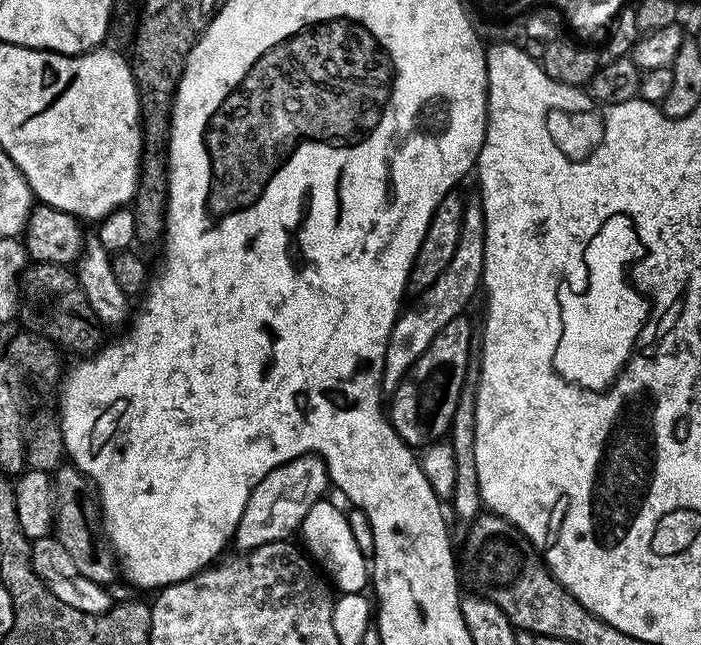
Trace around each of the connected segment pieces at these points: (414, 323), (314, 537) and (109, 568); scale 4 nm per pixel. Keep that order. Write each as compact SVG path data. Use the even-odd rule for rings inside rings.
M465 199L462 214L462 230L458 234L458 246L454 250L454 258L450 258L446 270L434 278L434 282L415 297L412 308L405 307L397 316L394 326L390 330L390 338L386 342L384 355L384 383L385 393L393 390L404 381L404 375L412 369L414 362L426 354L430 342L453 318L465 315L469 310L468 303L479 293L484 279L484 255L486 254L486 222L484 221L484 206L479 199Z
M322 498L310 508L306 518L300 524L298 532L302 534L305 551L319 562L325 577L341 594L364 592L370 582L370 564L358 548L358 542L350 531L350 524L344 510Z
M65 462L54 473L54 487L56 490L56 523L54 525L56 540L62 544L66 554L78 568L78 574L90 578L90 582L112 586L116 576L118 580L118 561L104 531L96 485L75 464Z

